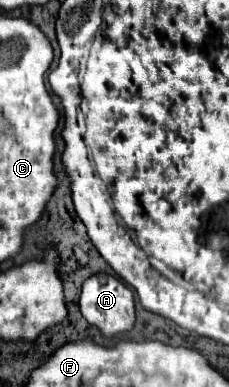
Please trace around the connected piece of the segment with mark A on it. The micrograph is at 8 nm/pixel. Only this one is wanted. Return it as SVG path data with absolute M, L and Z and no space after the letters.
M96 273L90 279L86 279L86 283L82 285L78 303L80 303L80 311L84 319L90 325L96 325L106 337L114 337L124 331L130 331L134 325L134 295L122 281L118 281L112 275Z

